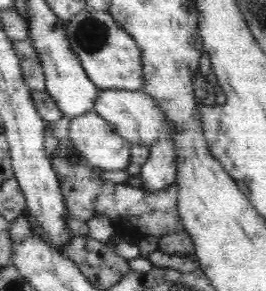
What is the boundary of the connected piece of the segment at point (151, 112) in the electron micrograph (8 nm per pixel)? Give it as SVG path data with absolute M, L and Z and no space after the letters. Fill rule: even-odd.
M102 89L95 100L94 111L116 127L117 133L132 143L151 146L165 137L165 113L157 99L145 91L121 91L117 89Z

